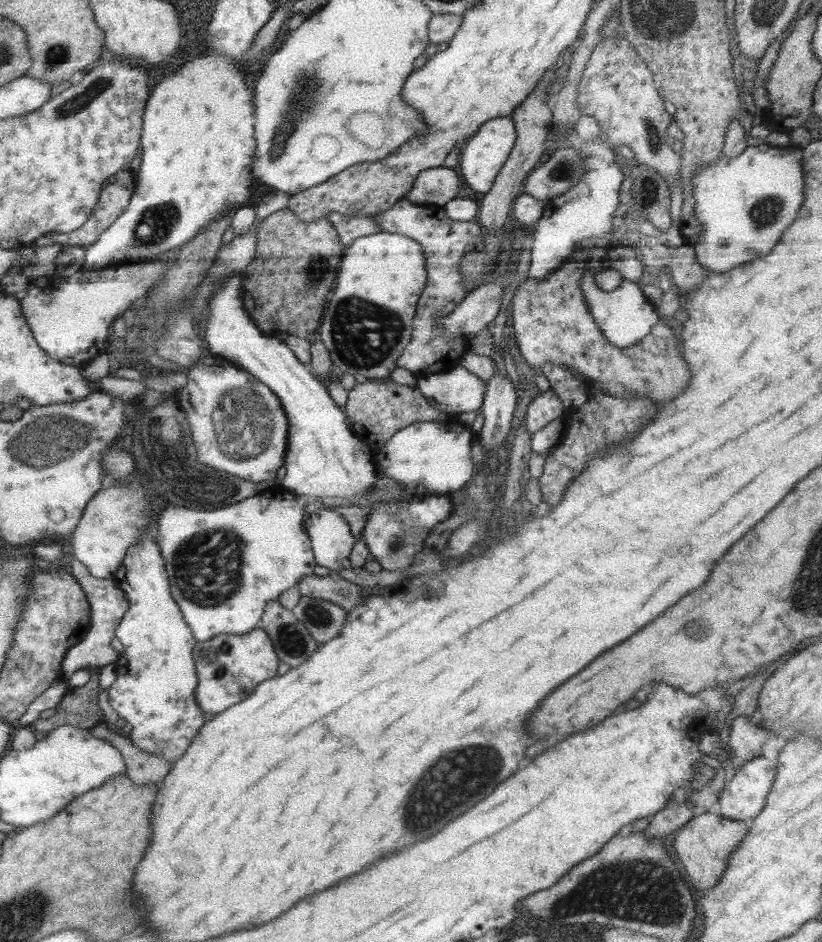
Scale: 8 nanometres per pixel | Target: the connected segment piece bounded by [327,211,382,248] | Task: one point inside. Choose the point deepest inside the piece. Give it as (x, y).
(348, 228)

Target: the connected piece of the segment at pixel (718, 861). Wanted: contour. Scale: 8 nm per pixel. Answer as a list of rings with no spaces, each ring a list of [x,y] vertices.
[[[704,813],[688,819],[688,822],[679,828],[672,846],[676,850],[680,864],[690,877],[690,884],[702,890],[712,889],[724,874],[732,851],[746,837],[748,829],[750,829],[748,822],[727,819],[714,813]]]

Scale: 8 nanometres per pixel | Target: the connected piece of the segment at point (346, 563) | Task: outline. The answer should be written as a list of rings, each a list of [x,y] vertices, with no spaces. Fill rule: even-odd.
[[[328,507],[316,511],[305,522],[316,564],[338,572],[349,568],[355,539],[346,519]]]

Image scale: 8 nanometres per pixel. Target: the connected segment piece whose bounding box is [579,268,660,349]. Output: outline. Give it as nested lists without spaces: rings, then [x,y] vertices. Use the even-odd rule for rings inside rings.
[[[585,268],[582,279],[579,280],[579,288],[582,288],[581,293],[584,294],[592,319],[598,330],[602,332],[602,336],[610,344],[623,349],[632,347],[636,342],[643,340],[653,330],[653,326],[660,321],[656,312],[656,302],[647,295],[645,290],[640,290],[634,282],[624,279],[613,292],[604,292],[596,286],[594,277],[595,274],[591,272],[591,269]]]

